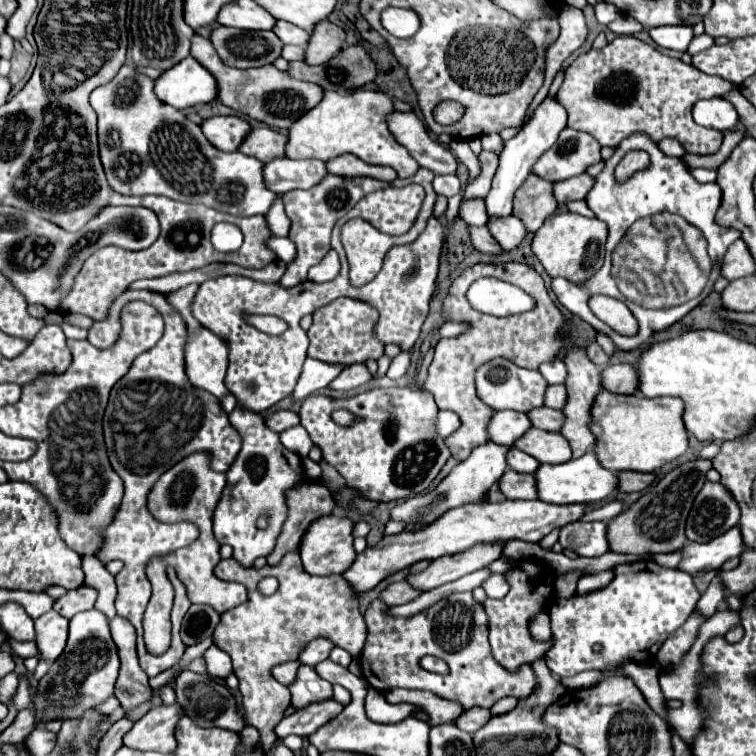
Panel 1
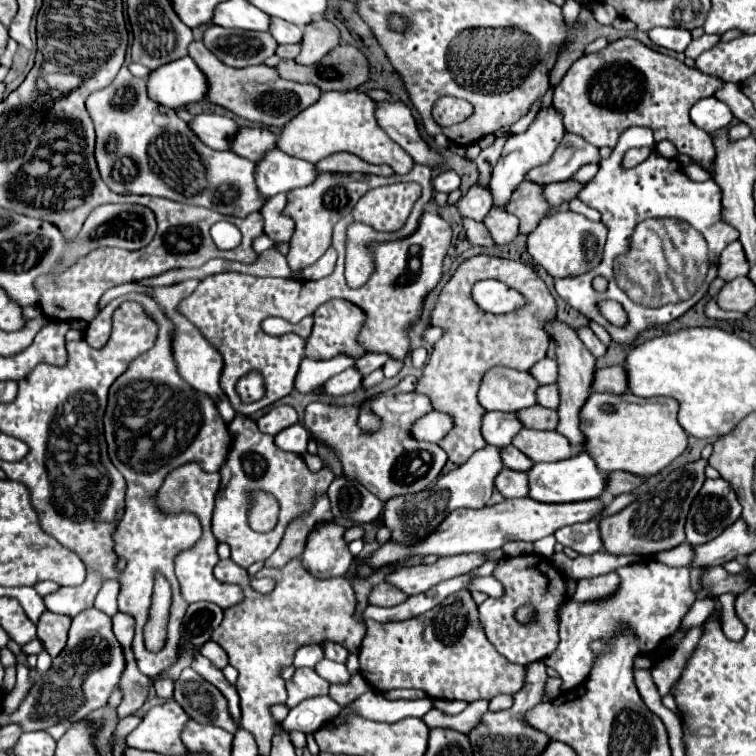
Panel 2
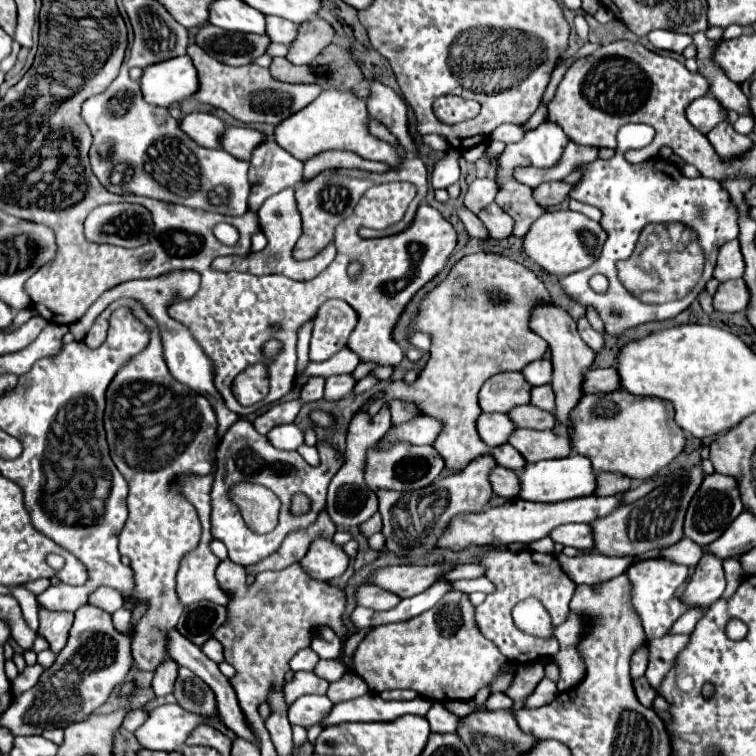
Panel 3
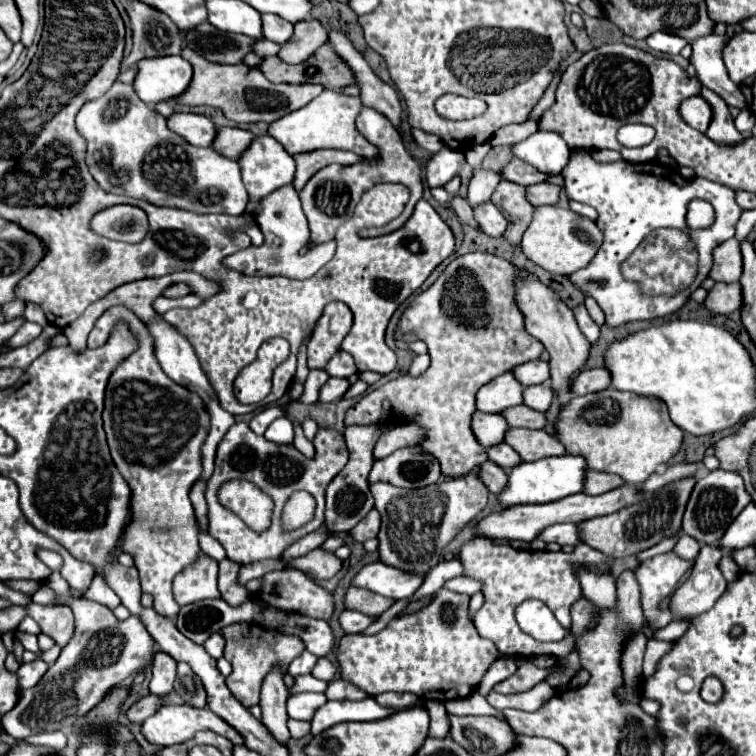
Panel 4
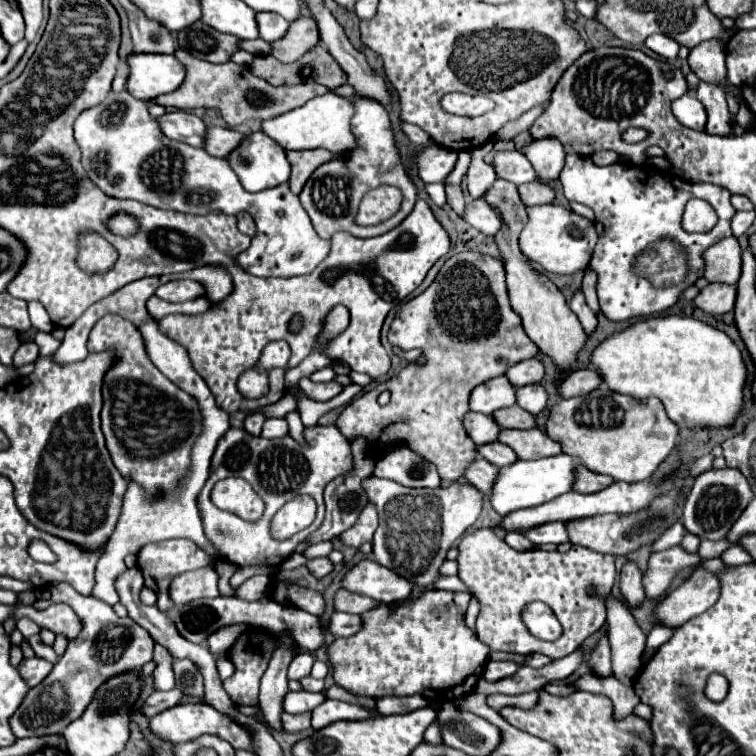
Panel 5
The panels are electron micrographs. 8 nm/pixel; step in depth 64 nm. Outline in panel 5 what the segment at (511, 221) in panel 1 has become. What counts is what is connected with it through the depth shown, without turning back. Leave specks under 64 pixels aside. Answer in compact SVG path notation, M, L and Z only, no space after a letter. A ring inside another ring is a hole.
M478 198L478 200L472 200L470 204L466 204L464 220L486 236L494 236L502 226L502 218L498 216L498 212L494 208L490 208L490 204L484 198Z

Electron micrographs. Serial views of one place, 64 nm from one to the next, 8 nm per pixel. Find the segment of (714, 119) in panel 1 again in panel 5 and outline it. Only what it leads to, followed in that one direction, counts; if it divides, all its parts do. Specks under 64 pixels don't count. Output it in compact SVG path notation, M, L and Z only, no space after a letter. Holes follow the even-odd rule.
M684 94L682 98L674 100L672 112L678 118L678 122L688 128L704 130L704 126L706 126L706 110L694 94Z

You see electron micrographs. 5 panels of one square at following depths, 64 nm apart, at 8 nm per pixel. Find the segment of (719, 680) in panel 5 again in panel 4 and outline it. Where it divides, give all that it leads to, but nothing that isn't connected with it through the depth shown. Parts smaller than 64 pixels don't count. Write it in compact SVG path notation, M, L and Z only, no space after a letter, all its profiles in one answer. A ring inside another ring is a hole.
M706 678L704 684L702 684L702 698L706 702L718 702L722 696L722 686L720 686L720 680L718 678Z

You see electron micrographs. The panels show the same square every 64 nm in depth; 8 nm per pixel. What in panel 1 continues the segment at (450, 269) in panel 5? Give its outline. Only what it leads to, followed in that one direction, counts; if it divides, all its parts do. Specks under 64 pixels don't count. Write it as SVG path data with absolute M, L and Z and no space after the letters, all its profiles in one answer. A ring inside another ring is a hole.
M510 262L510 264L476 264L472 268L466 268L462 272L462 276L456 278L448 290L448 296L444 300L444 320L468 322L470 330L458 338L438 342L436 352L434 352L434 362L428 370L428 380L424 384L424 390L434 396L440 410L452 410L460 416L462 426L458 432L454 432L452 436L446 438L446 444L448 444L452 456L458 462L462 462L476 448L476 444L484 444L488 440L486 428L488 428L488 420L492 418L492 408L488 408L476 396L476 384L474 384L476 368L480 364L484 364L486 360L504 356L518 366L526 366L526 368L536 370L540 364L554 360L564 350L564 346L566 346L564 344L566 318L550 300L540 274L526 264ZM480 276L494 276L498 280L504 280L508 284L522 288L526 294L530 294L538 302L538 306L530 312L514 314L514 316L506 316L506 318L476 312L466 300L466 290L468 290L470 282L478 280Z

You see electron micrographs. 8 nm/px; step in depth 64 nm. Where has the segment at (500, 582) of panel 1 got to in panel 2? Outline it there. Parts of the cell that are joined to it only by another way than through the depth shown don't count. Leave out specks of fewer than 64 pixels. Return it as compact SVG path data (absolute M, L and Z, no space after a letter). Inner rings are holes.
M486 576L486 578L476 578L476 580L472 582L472 588L470 588L470 590L480 590L480 592L492 596L492 598L500 598L500 596L504 594L502 588L504 588L504 586L502 586L494 576Z

